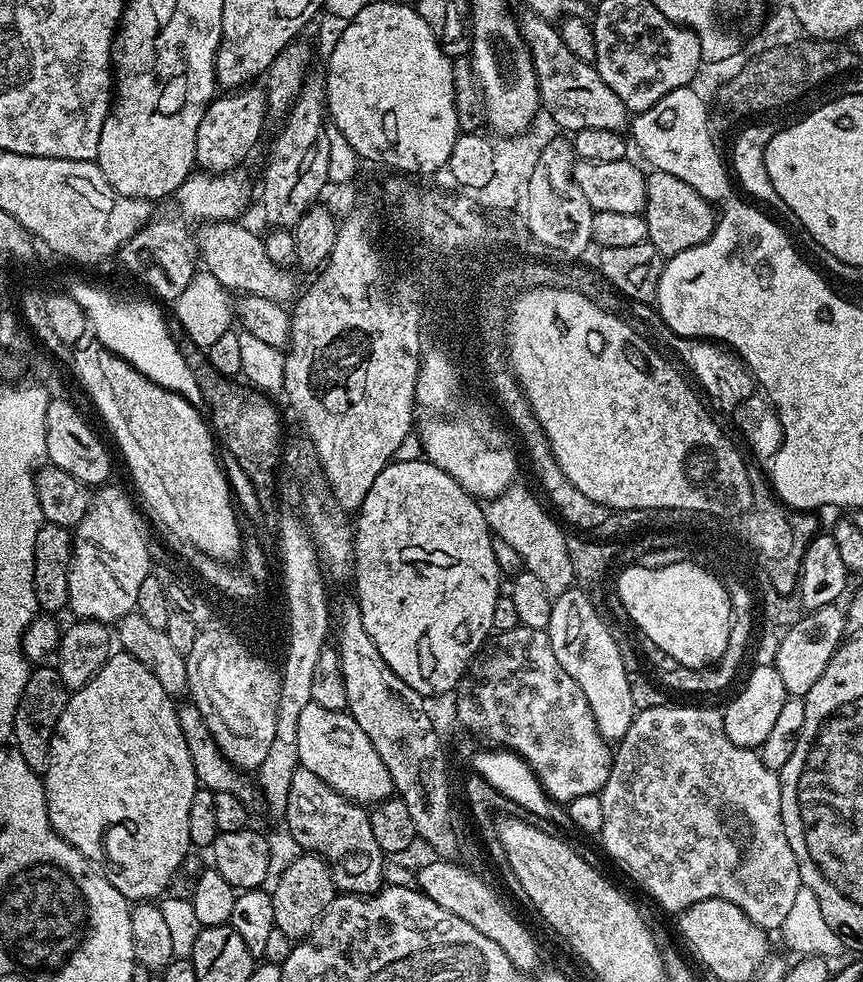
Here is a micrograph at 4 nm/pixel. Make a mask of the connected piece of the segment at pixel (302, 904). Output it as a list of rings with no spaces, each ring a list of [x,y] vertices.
[[[300,854],[284,868],[284,873],[276,880],[276,888],[271,889],[274,902],[274,922],[279,935],[289,936],[289,941],[299,942],[310,935],[330,902],[338,895],[336,884],[328,869],[328,863],[315,854]]]

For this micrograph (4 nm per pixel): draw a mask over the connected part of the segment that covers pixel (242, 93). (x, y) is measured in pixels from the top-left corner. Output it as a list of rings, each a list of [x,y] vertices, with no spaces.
[[[245,86],[227,94],[220,94],[209,104],[206,114],[202,114],[202,126],[198,126],[196,139],[196,162],[209,174],[230,172],[241,167],[240,163],[256,148],[256,142],[264,132],[264,116],[269,115],[268,97],[263,87]]]

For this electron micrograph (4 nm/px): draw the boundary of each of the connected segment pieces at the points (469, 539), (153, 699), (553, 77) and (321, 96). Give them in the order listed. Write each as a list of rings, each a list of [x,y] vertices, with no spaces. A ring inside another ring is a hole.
[[[419,458],[420,460],[400,459],[393,459],[384,467],[382,474],[378,474],[378,478],[374,478],[374,486],[370,486],[370,494],[366,494],[362,506],[358,509],[358,515],[355,517],[357,520],[354,520],[354,543],[356,546],[354,599],[360,607],[362,626],[366,626],[366,634],[370,634],[370,638],[374,638],[374,646],[378,646],[378,652],[382,654],[382,658],[386,658],[386,664],[415,692],[419,692],[425,698],[431,698],[431,696],[440,696],[443,692],[450,691],[449,693],[451,693],[459,685],[460,681],[464,679],[468,665],[489,639],[490,633],[493,631],[494,606],[502,595],[502,589],[500,589],[502,569],[498,566],[494,554],[492,545],[494,533],[488,527],[485,509],[478,503],[477,497],[471,496],[457,480],[450,478],[450,474],[446,474],[426,458]]]
[[[123,650],[113,651],[112,657],[98,670],[98,674],[90,682],[86,682],[81,688],[75,689],[69,695],[66,706],[58,718],[56,727],[52,730],[52,741],[48,743],[50,758],[48,770],[43,773],[44,797],[48,807],[48,817],[52,828],[67,842],[74,846],[87,858],[91,864],[96,865],[104,876],[130,902],[152,902],[168,892],[168,884],[174,878],[176,872],[181,871],[184,859],[192,848],[190,842],[190,802],[194,802],[194,794],[198,787],[194,762],[190,762],[190,750],[186,750],[186,738],[182,738],[182,726],[178,726],[177,705],[173,697],[162,690],[162,682],[138,662],[128,652]]]
[[[533,14],[526,16],[522,20],[522,31],[531,47],[536,77],[540,80],[542,108],[552,115],[551,123],[566,128],[570,134],[587,128],[623,133],[630,124],[628,107],[602,82],[595,63],[576,57],[549,21]]]
[[[309,74],[304,78],[304,84],[288,109],[288,115],[283,117],[280,133],[272,140],[272,149],[268,152],[268,166],[264,172],[264,216],[272,228],[295,229],[296,224],[306,214],[306,210],[317,203],[323,188],[329,187],[328,182],[328,143],[326,142],[326,105],[328,95],[324,85],[324,76]]]

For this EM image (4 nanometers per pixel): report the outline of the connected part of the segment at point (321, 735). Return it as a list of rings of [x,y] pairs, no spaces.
[[[311,703],[298,718],[298,756],[300,767],[318,774],[338,794],[361,806],[376,806],[393,795],[390,770],[385,766],[374,742],[347,710],[326,710]]]

